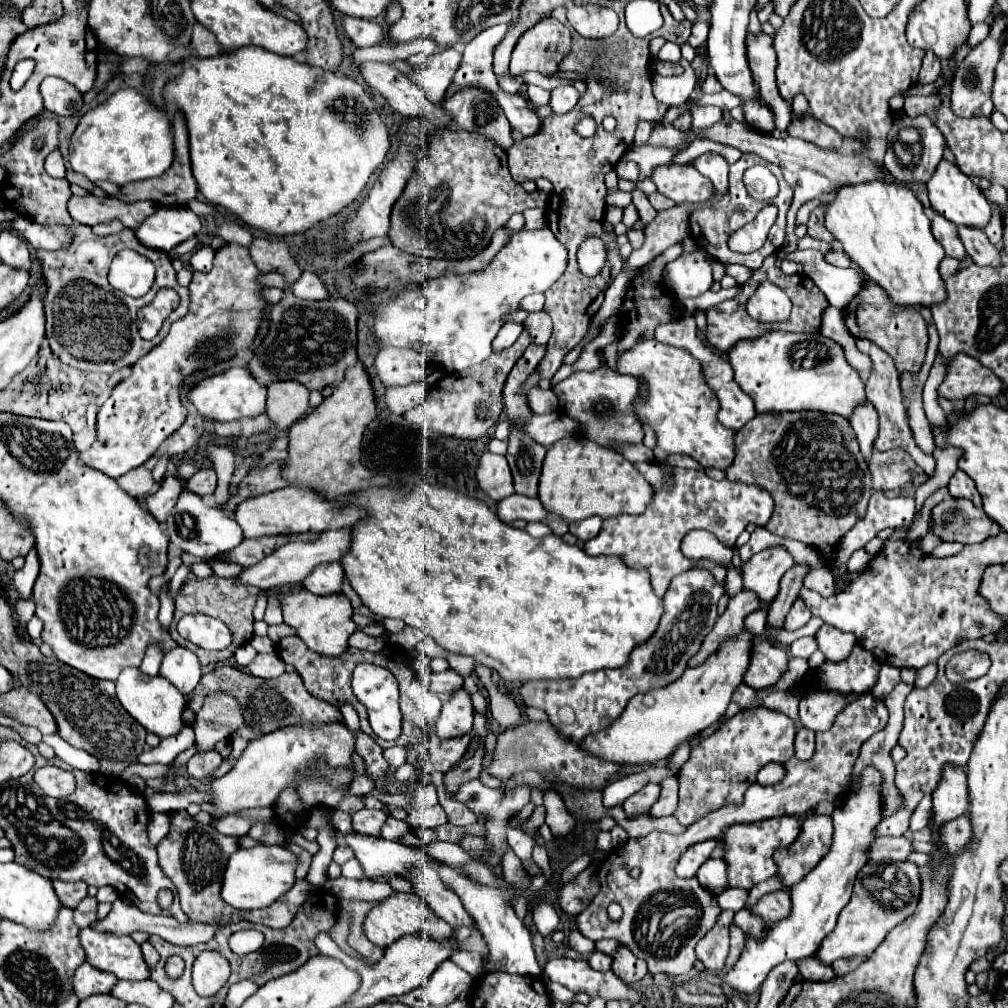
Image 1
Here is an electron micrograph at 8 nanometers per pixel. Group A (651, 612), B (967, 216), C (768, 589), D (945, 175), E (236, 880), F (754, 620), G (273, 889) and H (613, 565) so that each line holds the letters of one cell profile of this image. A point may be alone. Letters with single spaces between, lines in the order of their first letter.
A H
B D
C
E G
F

